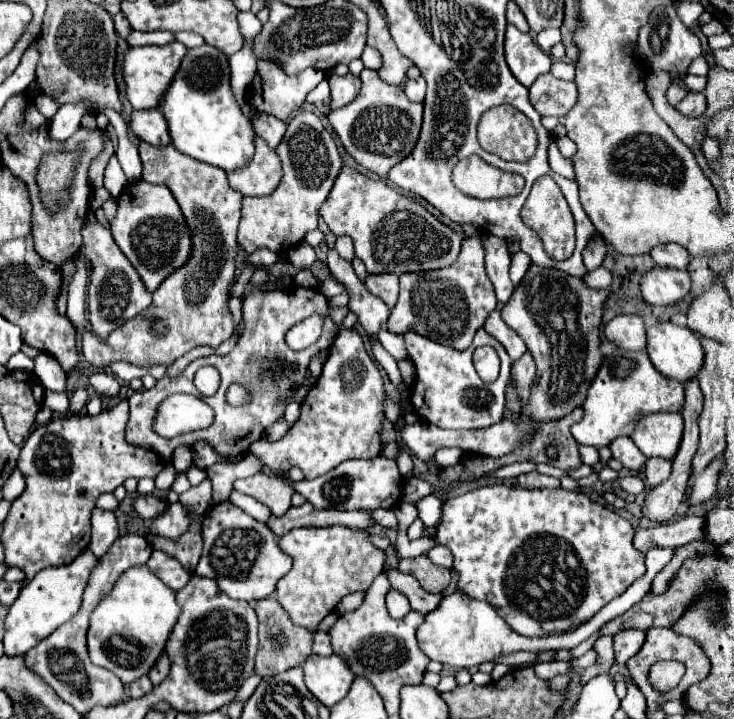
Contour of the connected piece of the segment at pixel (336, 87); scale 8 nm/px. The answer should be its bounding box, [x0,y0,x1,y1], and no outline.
[329,73,361,109]

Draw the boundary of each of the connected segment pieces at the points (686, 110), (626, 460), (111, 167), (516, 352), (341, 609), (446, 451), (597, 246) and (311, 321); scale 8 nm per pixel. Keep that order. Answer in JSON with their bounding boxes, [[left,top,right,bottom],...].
[[675,93,707,117],[609,437,647,471],[105,155,127,195],[485,310,527,361],[337,591,365,615],[435,447,463,467],[583,241,607,271],[285,315,321,349]]

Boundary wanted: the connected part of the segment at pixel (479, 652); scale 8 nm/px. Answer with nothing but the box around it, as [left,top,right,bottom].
[417,547,677,669]

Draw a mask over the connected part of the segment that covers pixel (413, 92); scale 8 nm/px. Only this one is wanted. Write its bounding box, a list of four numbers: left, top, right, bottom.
[403,77,425,101]

